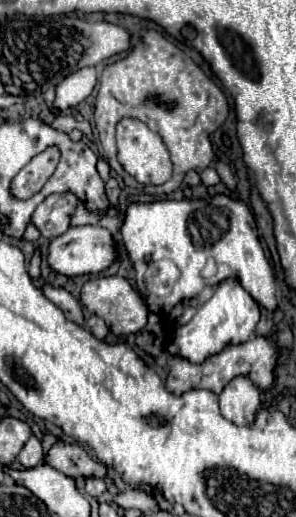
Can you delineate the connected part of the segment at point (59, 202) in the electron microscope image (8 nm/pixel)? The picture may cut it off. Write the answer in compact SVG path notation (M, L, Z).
M50 194L32 214L32 224L48 240L64 234L70 226L70 206L78 206L78 198L72 194Z

